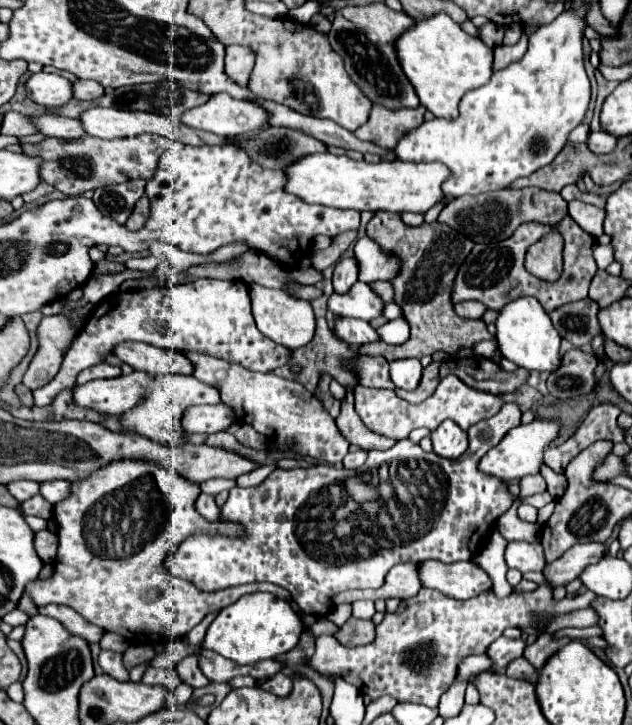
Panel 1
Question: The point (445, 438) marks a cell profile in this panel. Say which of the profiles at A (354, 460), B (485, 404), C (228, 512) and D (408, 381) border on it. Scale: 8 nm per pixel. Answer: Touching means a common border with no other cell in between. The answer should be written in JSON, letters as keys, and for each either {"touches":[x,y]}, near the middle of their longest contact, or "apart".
{"A":"apart","B":{"touches":[453,421]},"C":{"touches":[456,457]},"D":"apart"}

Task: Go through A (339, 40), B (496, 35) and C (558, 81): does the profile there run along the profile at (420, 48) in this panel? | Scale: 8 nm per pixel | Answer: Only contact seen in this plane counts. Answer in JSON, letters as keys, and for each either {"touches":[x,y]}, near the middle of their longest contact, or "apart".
{"A":{"touches":[401,66]},"B":{"touches":[485,43]},"C":{"touches":[461,100]}}

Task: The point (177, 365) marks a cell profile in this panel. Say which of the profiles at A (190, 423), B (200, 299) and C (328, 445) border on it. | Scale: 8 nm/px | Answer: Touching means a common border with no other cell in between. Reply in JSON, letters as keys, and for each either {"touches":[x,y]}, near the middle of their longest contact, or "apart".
{"A":"apart","B":{"touches":[147,343]},"C":{"touches":[189,361]}}

